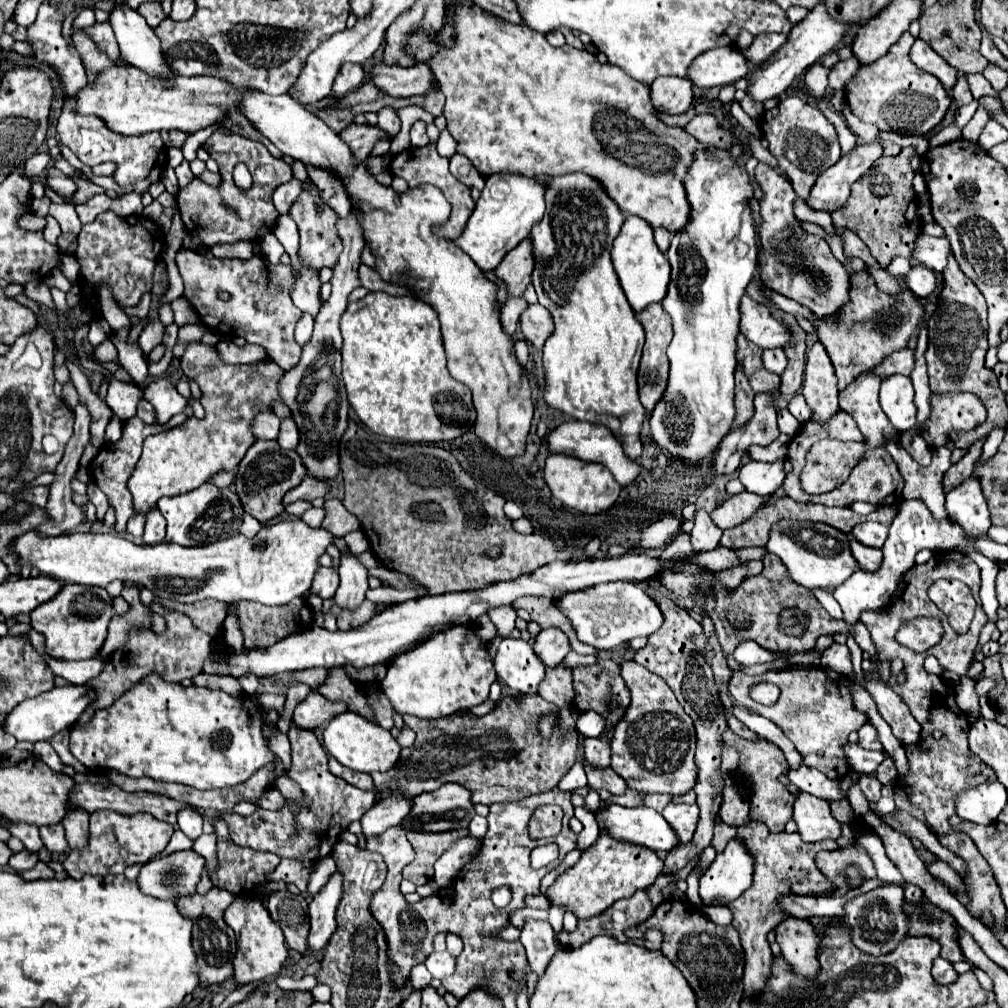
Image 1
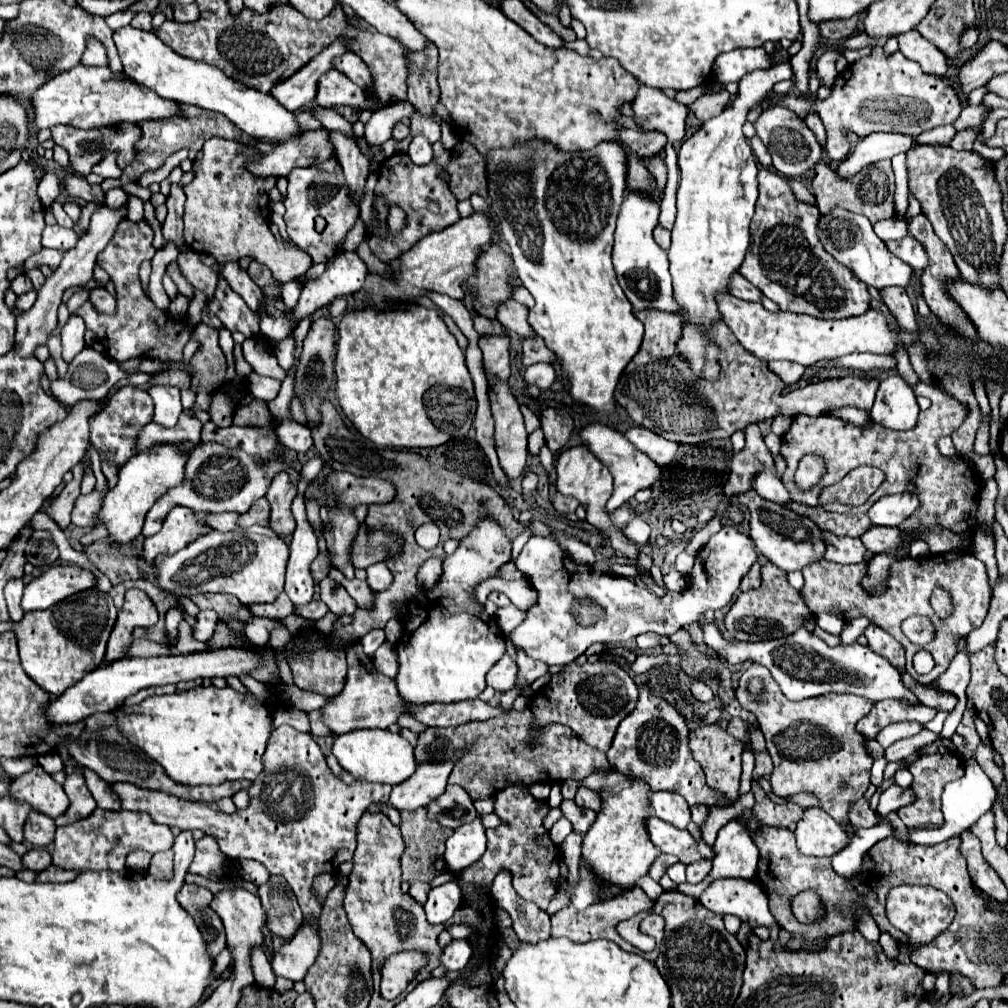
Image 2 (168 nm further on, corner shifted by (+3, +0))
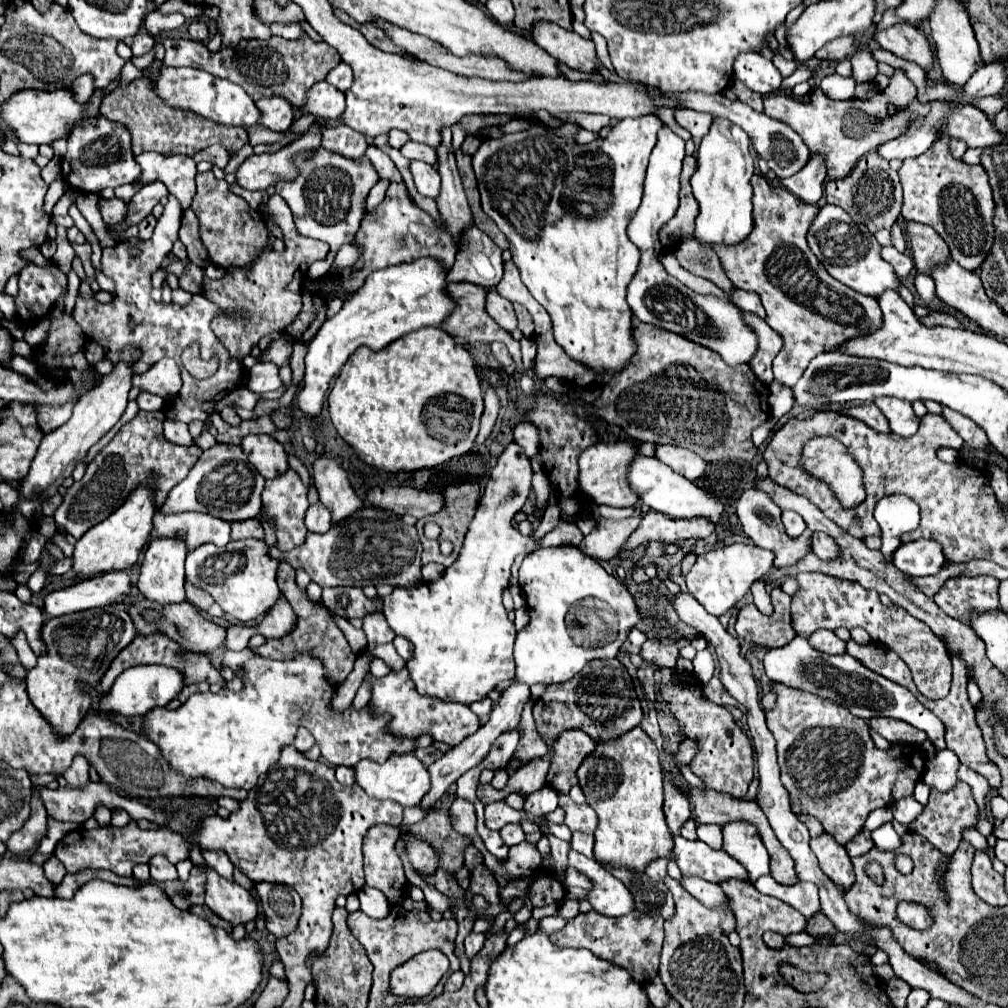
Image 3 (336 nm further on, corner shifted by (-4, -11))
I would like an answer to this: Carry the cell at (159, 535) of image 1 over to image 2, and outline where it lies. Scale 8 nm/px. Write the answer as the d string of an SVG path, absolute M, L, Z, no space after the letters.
M214 442L212 444L198 444L186 464L186 480L178 488L172 488L166 496L162 496L162 500L158 500L150 508L150 512L146 514L144 528L142 528L142 536L144 538L154 536L162 528L162 522L174 504L192 506L196 512L230 510L230 512L244 514L258 498L262 498L268 492L272 476L278 470L284 470L282 462L260 464L258 460L248 456L246 452L238 452L238 450L226 448L222 444L214 444Z

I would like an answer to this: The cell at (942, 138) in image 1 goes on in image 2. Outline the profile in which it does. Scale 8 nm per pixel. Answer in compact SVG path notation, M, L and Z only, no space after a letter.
M984 104L966 106L966 108L962 110L962 114L958 116L958 120L954 122L954 128L960 132L960 130L964 130L964 128L968 128L968 126L980 126L980 116L984 114L984 110L986 110Z

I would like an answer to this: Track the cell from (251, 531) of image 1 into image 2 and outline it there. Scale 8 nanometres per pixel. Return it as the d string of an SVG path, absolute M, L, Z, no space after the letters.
M222 512L222 514L210 514L210 516L204 516L204 514L198 514L200 520L218 530L218 532L230 532L230 530L236 530L240 524L240 514L238 512Z

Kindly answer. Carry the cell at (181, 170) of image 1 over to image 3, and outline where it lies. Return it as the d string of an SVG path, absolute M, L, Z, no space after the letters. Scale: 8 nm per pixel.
M189 263L185 269L185 275L179 277L179 285L181 285L181 289L185 289L189 293L203 293L203 279L205 279L203 269Z

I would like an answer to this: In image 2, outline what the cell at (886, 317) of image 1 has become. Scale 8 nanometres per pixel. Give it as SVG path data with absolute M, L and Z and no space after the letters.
M742 274L734 276L732 286L730 286L730 292L732 292L736 298L748 300L748 302L760 302L762 296L764 296L764 294L750 282L750 280L746 280Z

